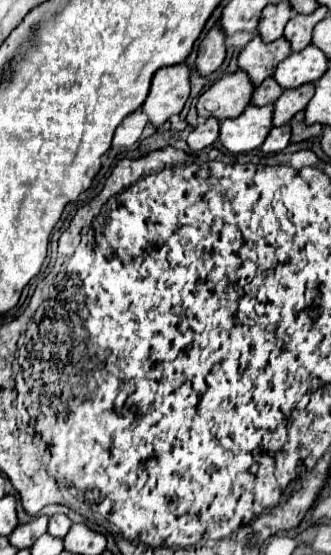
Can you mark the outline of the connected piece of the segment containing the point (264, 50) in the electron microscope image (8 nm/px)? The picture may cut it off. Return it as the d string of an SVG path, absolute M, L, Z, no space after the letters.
M254 36L240 52L238 66L250 76L252 84L260 86L268 76L274 74L274 68L290 56L290 44L286 38L278 38L266 44L260 36Z

